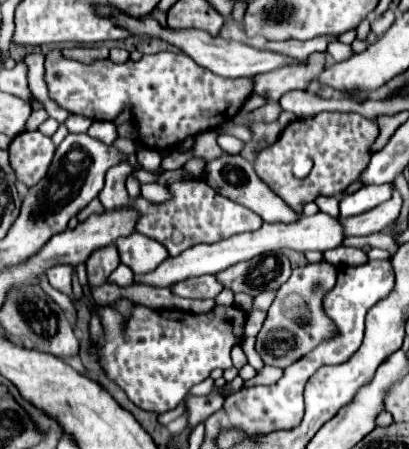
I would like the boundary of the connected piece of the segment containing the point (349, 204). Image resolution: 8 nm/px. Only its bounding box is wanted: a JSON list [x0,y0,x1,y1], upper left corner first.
[340,183,392,217]

